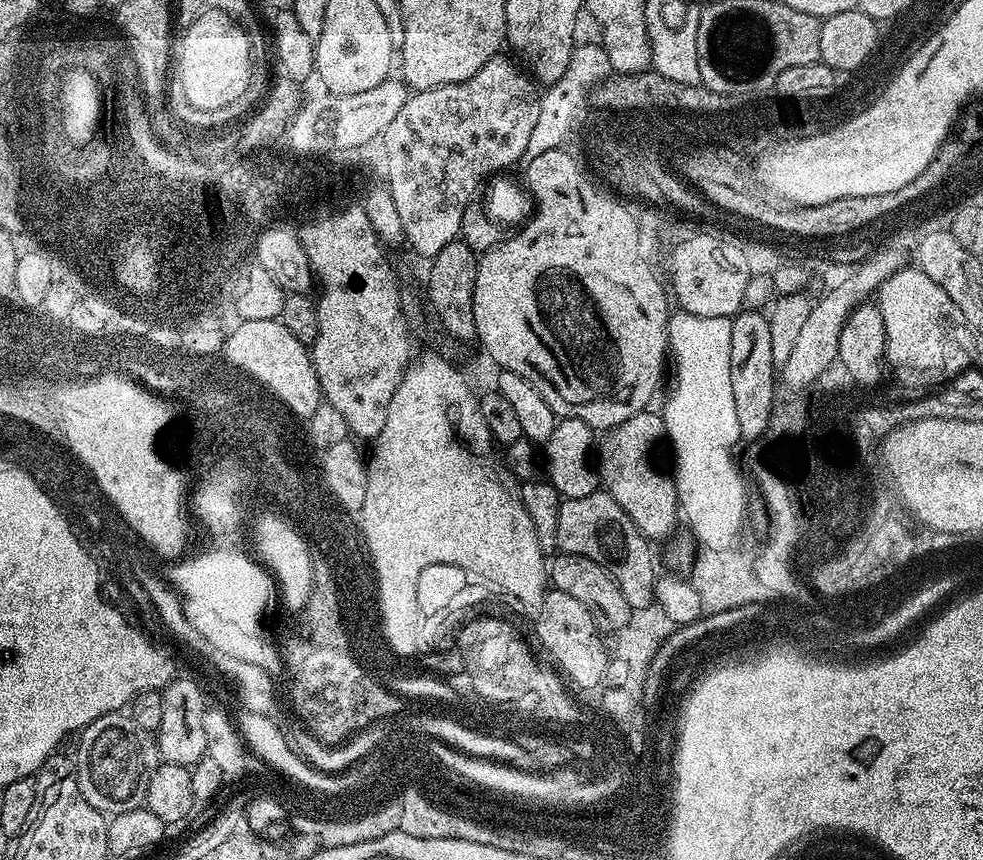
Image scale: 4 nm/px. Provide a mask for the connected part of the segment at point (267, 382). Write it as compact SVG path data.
M279 319L250 321L245 324L237 323L228 341L223 341L222 354L233 364L233 369L243 375L251 376L265 389L272 391L277 401L283 404L288 412L296 418L307 418L318 410L322 403L320 383L312 365L311 351Z

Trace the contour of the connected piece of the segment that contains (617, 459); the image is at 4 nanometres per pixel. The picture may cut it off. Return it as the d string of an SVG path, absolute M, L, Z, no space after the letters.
M652 411L634 414L634 418L626 418L626 422L603 433L604 441L598 444L598 475L603 491L609 492L614 502L630 514L630 522L638 526L641 534L649 541L663 542L677 531L676 519L679 521L682 513L675 479L669 473L667 476L652 457L652 451L665 439L663 415Z

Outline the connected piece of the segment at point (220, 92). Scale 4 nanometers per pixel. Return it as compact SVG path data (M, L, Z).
M207 12L202 14L193 24L183 29L184 37L179 37L174 48L174 80L179 85L179 93L191 109L197 113L212 112L219 107L228 106L234 98L245 93L244 84L248 80L248 44L244 44L244 36L240 36L243 26L236 23L232 16L225 12Z

